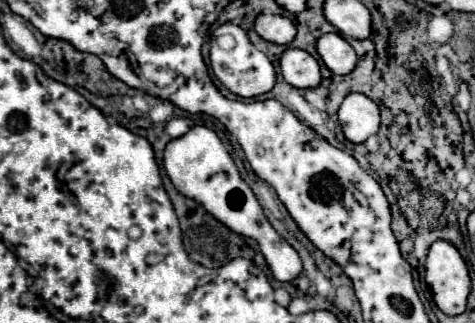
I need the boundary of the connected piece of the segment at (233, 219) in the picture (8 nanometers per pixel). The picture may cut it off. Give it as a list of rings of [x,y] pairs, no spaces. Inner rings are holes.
[[[192,127],[186,135],[172,139],[164,149],[164,167],[174,187],[184,195],[200,203],[208,213],[214,215],[222,225],[238,235],[246,235],[258,241],[264,251],[264,259],[276,281],[294,281],[302,271],[302,261],[298,253],[274,231],[262,213],[252,189],[242,181],[230,153],[220,141],[220,137],[208,127]]]

